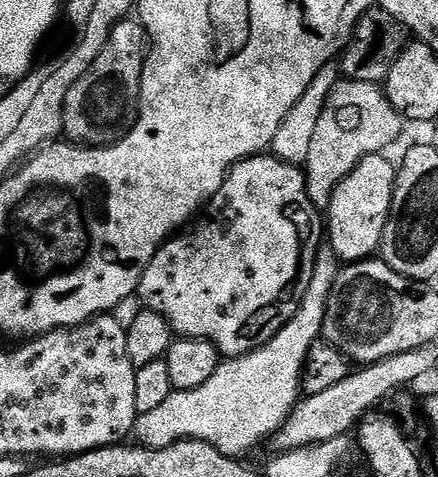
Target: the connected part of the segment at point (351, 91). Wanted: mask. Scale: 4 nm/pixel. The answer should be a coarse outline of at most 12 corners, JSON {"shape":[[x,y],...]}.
{"shape":[[338,82],[303,165],[328,208],[363,157],[388,152],[403,120],[375,83]]}

